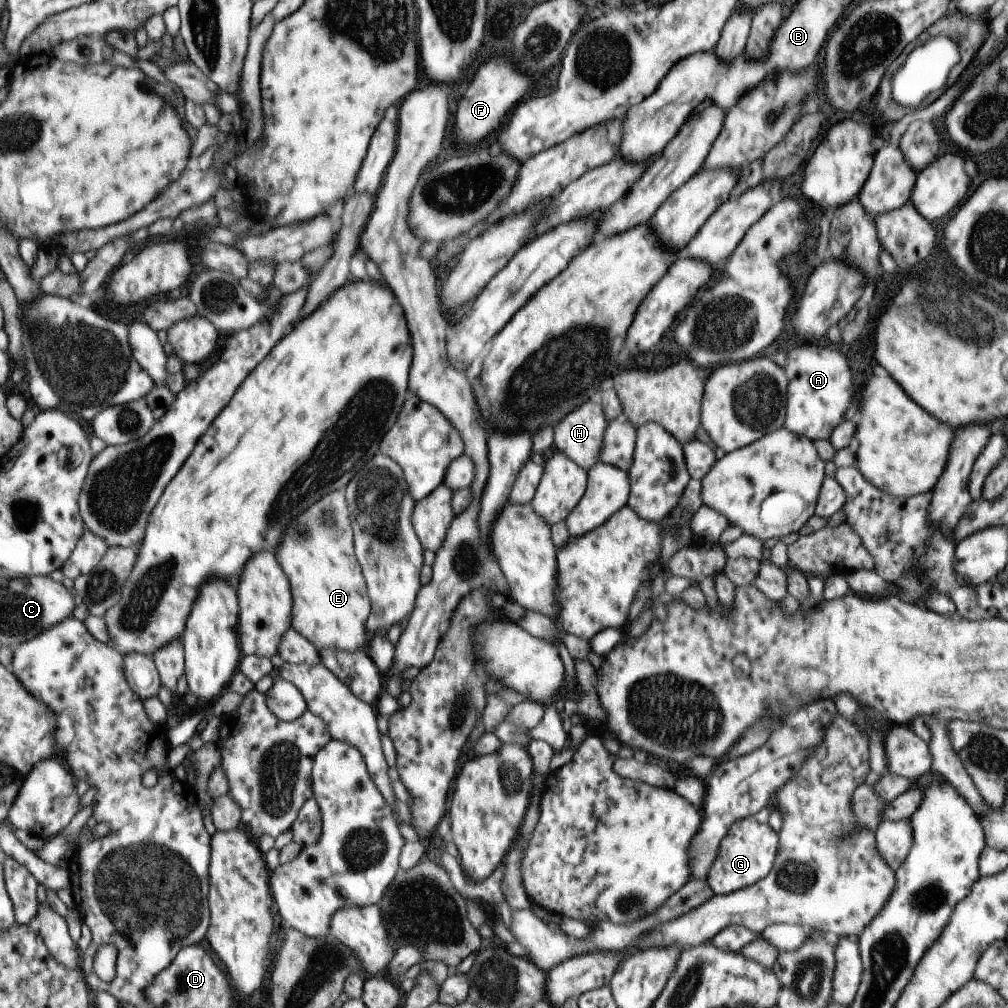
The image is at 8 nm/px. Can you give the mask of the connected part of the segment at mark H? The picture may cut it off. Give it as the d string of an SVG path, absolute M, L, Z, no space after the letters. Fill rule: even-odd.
M586 401L553 426L553 446L587 471L599 461L606 422L602 407Z

